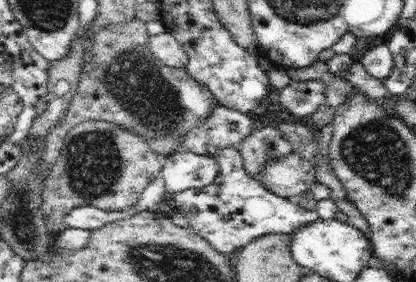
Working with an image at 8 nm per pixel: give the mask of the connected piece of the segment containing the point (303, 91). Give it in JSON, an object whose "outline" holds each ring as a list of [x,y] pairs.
{"outline":[[[318,80],[295,81],[279,89],[279,104],[290,114],[310,116],[325,103],[325,82]]]}

